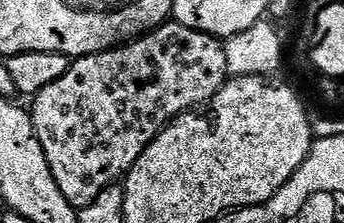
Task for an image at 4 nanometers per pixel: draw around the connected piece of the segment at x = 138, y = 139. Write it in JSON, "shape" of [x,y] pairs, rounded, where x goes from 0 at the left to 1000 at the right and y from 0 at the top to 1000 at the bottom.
{"shape":[[[488,94],[448,139],[427,143],[424,157],[407,157],[404,170],[381,179],[378,193],[360,193],[343,211],[326,211],[317,229],[297,229],[279,247],[235,247],[209,278],[206,305],[189,327],[189,345],[166,345],[154,381],[131,381],[119,417],[96,435],[102,462],[84,480],[90,552],[108,596],[108,632],[119,632],[119,668],[131,686],[131,722],[142,722],[142,758],[154,776],[154,812],[166,812],[166,848],[189,879],[189,901],[215,928],[256,928],[270,901],[282,901],[285,874],[305,848],[337,834],[387,758],[398,704],[422,686],[422,668],[451,628],[468,592],[488,570],[497,547],[526,516],[564,502],[587,471],[610,466],[616,435],[648,390],[666,350],[660,278],[654,274],[651,179],[625,170],[622,157],[549,130],[538,112]]]}

